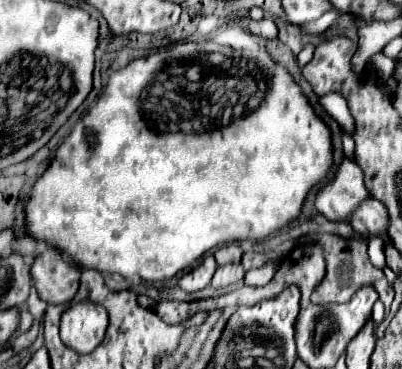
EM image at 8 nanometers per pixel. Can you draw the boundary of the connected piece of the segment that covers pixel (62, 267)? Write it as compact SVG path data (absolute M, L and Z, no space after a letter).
M47 249L31 265L31 277L39 299L49 305L69 303L77 293L79 275L81 271L71 267L55 249Z

